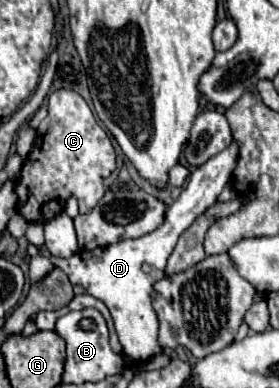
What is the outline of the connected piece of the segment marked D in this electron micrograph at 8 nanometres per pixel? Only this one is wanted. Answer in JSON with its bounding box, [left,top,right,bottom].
[51,141,239,361]

